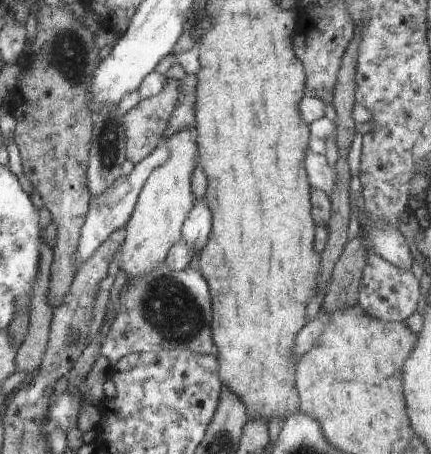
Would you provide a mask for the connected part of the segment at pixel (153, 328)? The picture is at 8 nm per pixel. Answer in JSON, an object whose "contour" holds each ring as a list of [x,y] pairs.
{"contour":[[[163,261],[145,275],[126,281],[119,296],[117,317],[101,346],[101,354],[110,363],[131,352],[157,353],[168,349],[216,355],[217,347],[211,339],[211,292],[194,264],[187,269],[169,269]]]}

